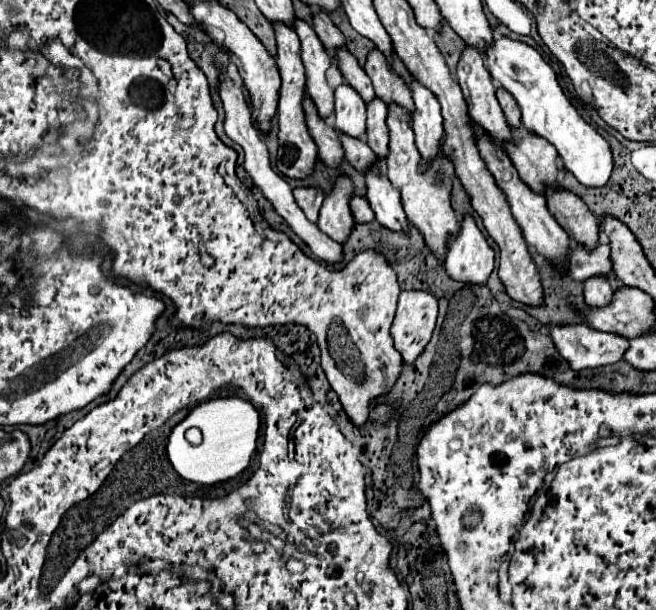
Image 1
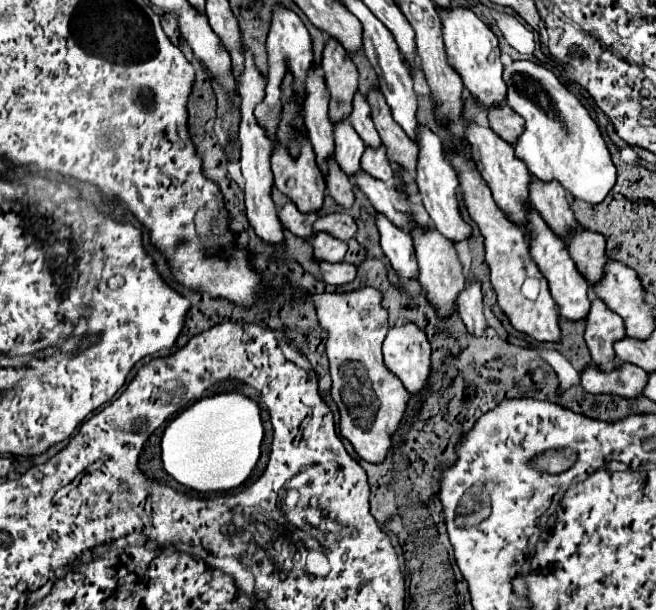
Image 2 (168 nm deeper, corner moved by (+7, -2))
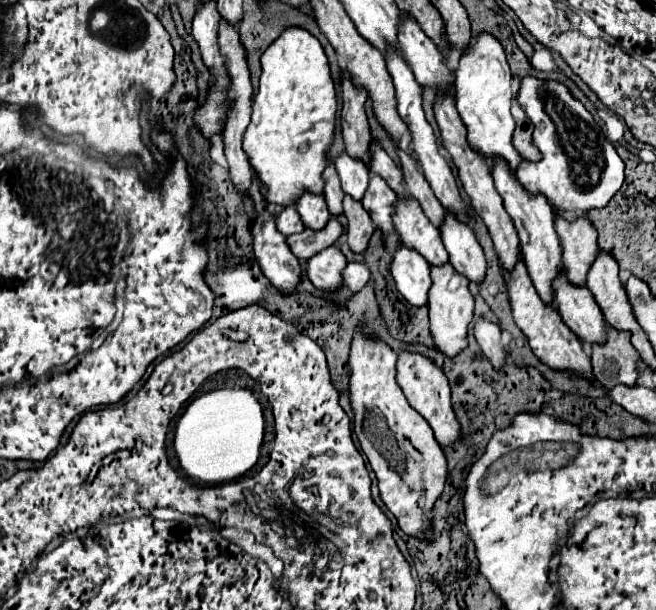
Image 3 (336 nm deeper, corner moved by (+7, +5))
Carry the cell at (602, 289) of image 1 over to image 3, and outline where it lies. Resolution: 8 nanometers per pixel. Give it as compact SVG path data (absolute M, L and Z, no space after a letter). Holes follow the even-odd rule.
M611 327L607 333L607 343L593 347L591 365L595 379L605 389L613 389L615 385L635 387L639 353L635 353L635 347L629 343L627 333L619 333Z

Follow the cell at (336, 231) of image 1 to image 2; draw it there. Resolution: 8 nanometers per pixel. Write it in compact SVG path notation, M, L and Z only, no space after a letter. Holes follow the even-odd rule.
M317 232L313 238L313 258L315 260L327 260L327 262L339 262L343 260L347 252L347 244L329 232Z

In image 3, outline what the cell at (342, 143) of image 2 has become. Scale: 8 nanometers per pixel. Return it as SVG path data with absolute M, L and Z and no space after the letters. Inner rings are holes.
M345 153L335 159L335 169L339 173L343 191L355 201L361 201L369 185L369 169Z

